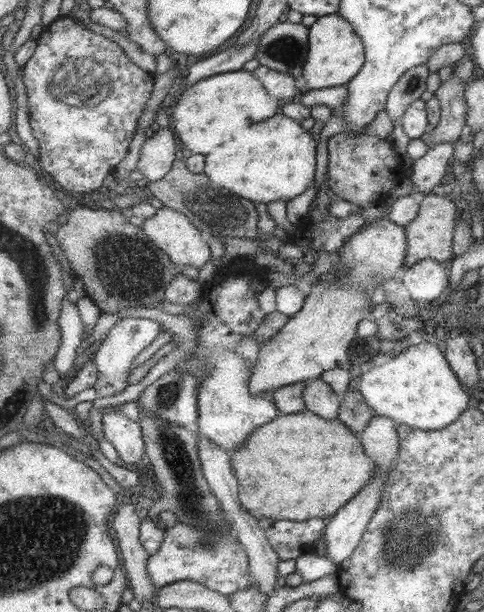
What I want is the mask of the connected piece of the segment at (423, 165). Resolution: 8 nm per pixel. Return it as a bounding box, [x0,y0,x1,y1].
[411,144,456,196]

